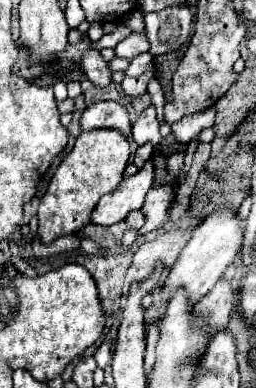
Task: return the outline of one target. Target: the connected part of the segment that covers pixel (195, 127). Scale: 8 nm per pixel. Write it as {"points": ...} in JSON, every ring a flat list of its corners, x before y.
{"points":[[214,108,192,114,192,116,184,116,182,120,172,124,172,132,179,142,188,144,196,132,212,126,212,122,214,122]]}

